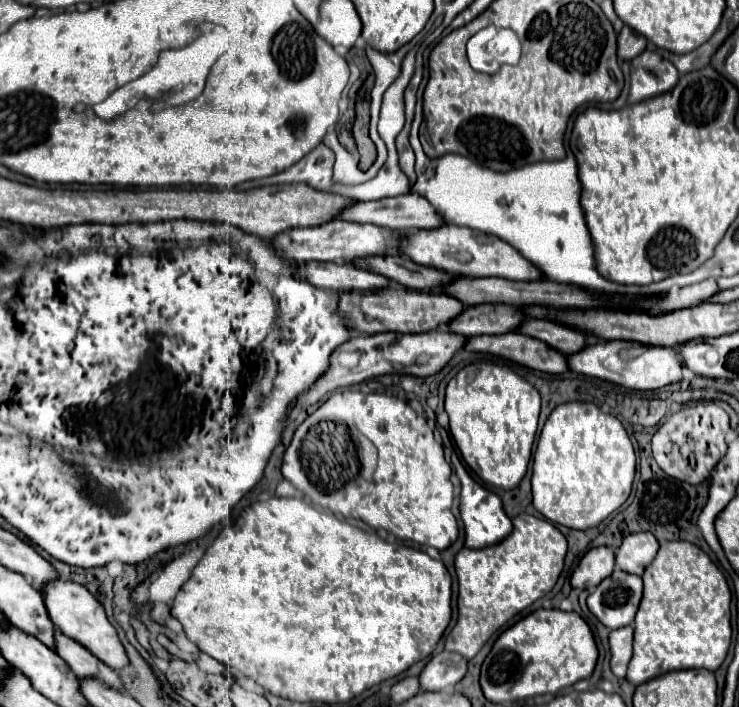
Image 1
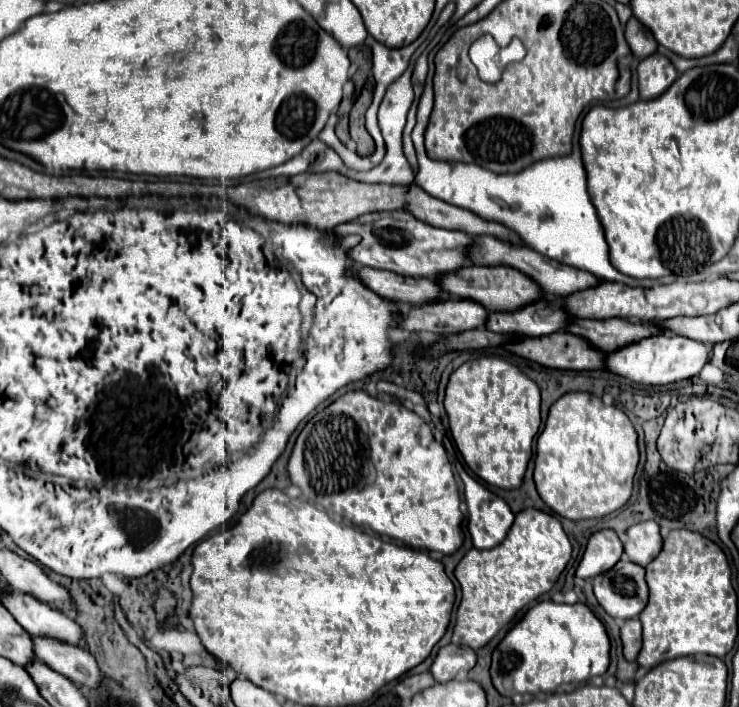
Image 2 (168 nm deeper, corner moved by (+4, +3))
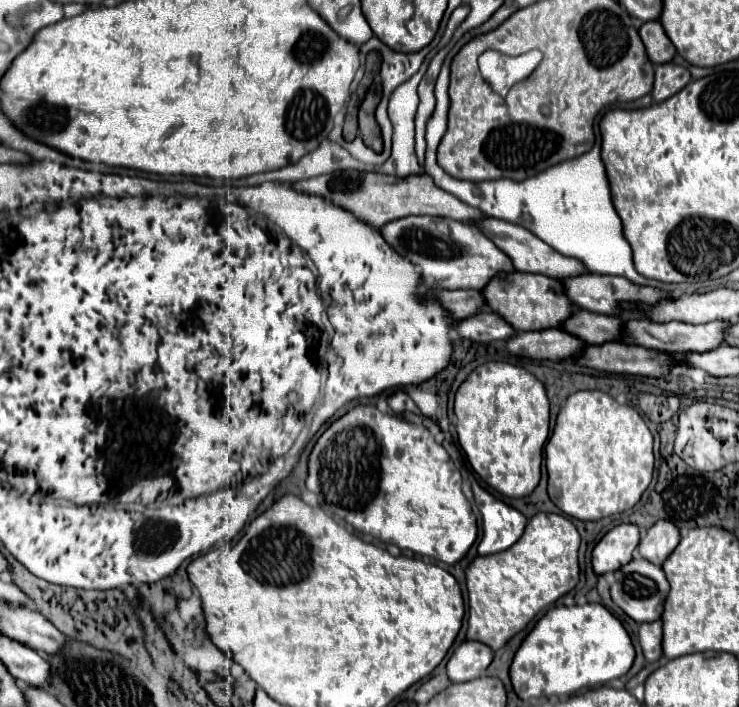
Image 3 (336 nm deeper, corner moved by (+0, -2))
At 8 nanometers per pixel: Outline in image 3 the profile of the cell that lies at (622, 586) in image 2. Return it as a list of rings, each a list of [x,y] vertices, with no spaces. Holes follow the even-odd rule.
[[[634,558],[626,566],[614,572],[614,584],[610,588],[612,600],[636,622],[652,622],[658,620],[664,612],[664,602],[670,592],[670,584],[662,566],[656,566],[644,558]]]

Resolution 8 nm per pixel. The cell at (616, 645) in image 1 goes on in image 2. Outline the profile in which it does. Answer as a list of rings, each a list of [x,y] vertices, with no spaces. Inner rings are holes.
[[[628,619],[624,621],[624,625],[620,627],[620,639],[622,639],[622,655],[626,661],[634,661],[638,651],[640,651],[640,643],[642,643],[642,627],[638,619]]]

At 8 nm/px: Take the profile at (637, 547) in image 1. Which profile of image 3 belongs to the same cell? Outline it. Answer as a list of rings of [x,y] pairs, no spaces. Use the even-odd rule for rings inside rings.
[[[658,520],[646,532],[646,536],[642,536],[638,552],[642,558],[656,562],[660,566],[678,544],[680,544],[680,530],[668,520]]]

